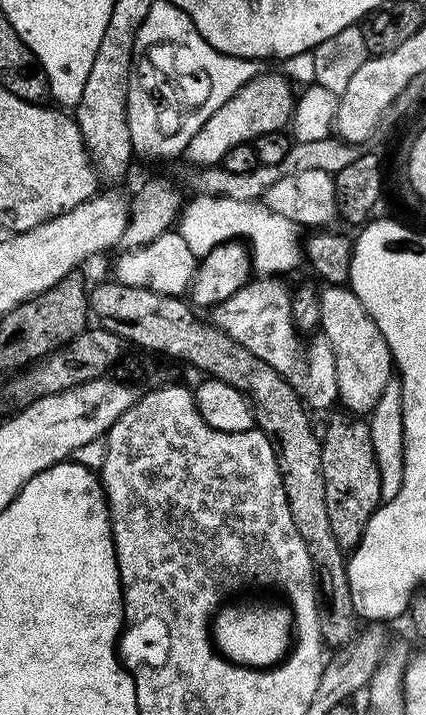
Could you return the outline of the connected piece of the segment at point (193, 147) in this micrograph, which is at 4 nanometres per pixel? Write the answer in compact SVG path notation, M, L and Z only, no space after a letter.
M279 71L257 74L246 82L229 101L207 118L195 132L187 137L183 155L200 168L219 165L224 155L240 144L247 144L256 136L267 132L279 132L291 121L294 111L293 85Z

